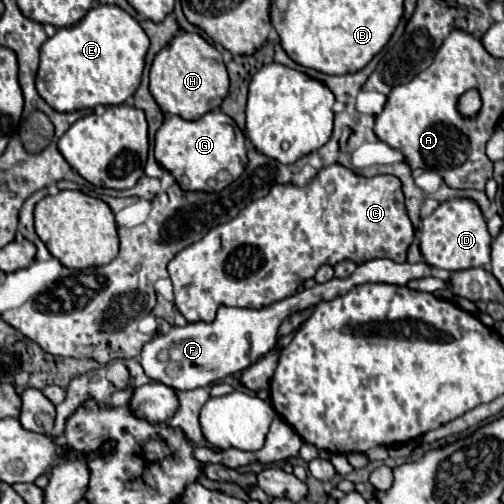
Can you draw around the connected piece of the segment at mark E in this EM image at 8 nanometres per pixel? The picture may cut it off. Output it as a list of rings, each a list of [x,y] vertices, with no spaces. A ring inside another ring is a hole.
[[[97,5],[79,23],[57,29],[57,33],[43,43],[41,63],[35,77],[35,89],[43,97],[43,101],[59,113],[93,109],[97,105],[125,103],[125,99],[129,99],[135,93],[135,87],[139,87],[141,83],[147,49],[149,37],[129,13],[115,5]]]

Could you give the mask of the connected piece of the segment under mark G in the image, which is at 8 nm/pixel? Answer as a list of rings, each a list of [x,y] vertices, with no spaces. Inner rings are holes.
[[[209,111],[195,121],[169,115],[155,135],[155,159],[187,191],[222,191],[247,165],[245,135],[223,111]]]

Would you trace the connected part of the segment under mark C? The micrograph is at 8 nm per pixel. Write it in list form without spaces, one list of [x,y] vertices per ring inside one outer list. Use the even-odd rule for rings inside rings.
[[[335,163],[321,169],[315,179],[303,187],[279,185],[263,199],[249,203],[239,215],[227,223],[213,227],[201,241],[179,251],[167,265],[173,281],[173,303],[189,321],[211,321],[219,305],[229,307],[267,307],[297,293],[297,287],[315,275],[321,265],[335,265],[351,259],[365,263],[387,257],[397,263],[407,261],[407,249],[413,243],[413,225],[405,211],[405,199],[399,179],[393,175],[361,177],[351,169]]]

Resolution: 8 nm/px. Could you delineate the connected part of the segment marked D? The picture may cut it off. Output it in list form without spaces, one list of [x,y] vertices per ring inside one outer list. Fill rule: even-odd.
[[[469,199],[443,201],[429,217],[425,217],[419,247],[427,265],[445,271],[483,267],[491,261],[491,235],[487,231],[487,223],[481,209]]]

